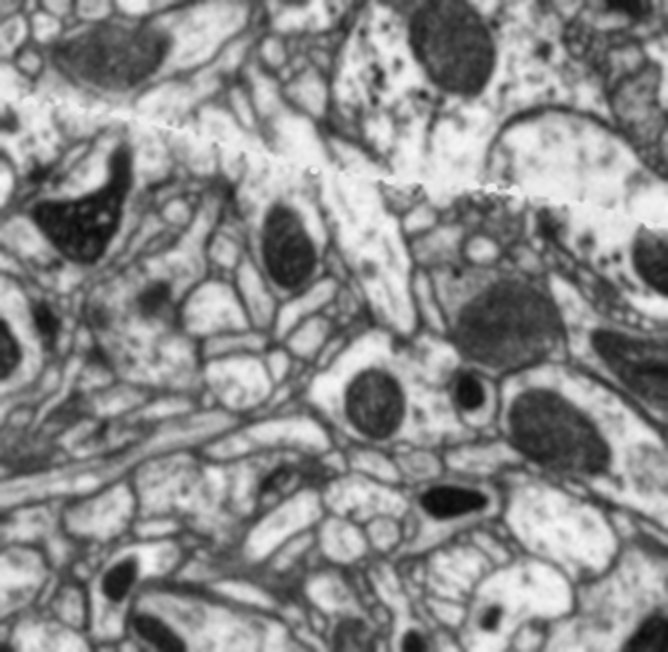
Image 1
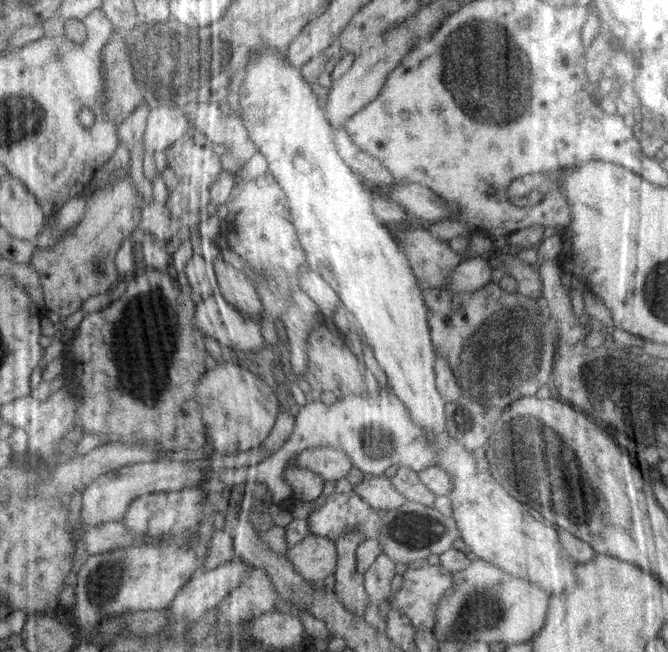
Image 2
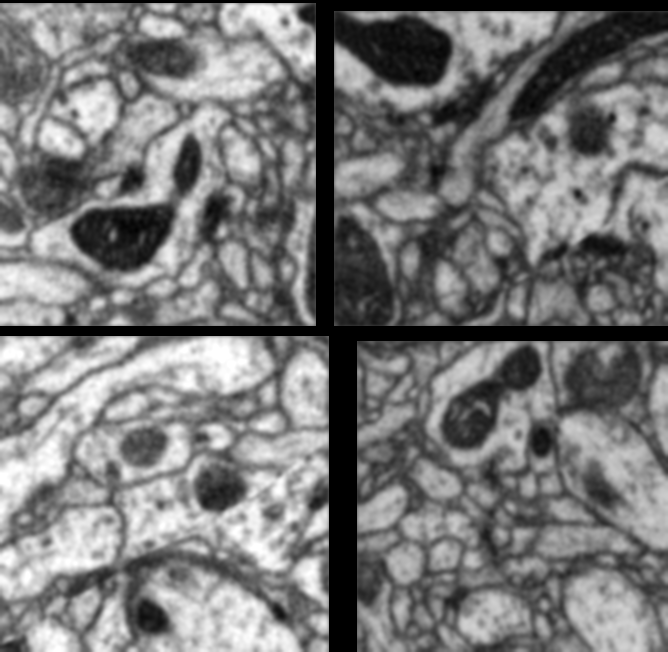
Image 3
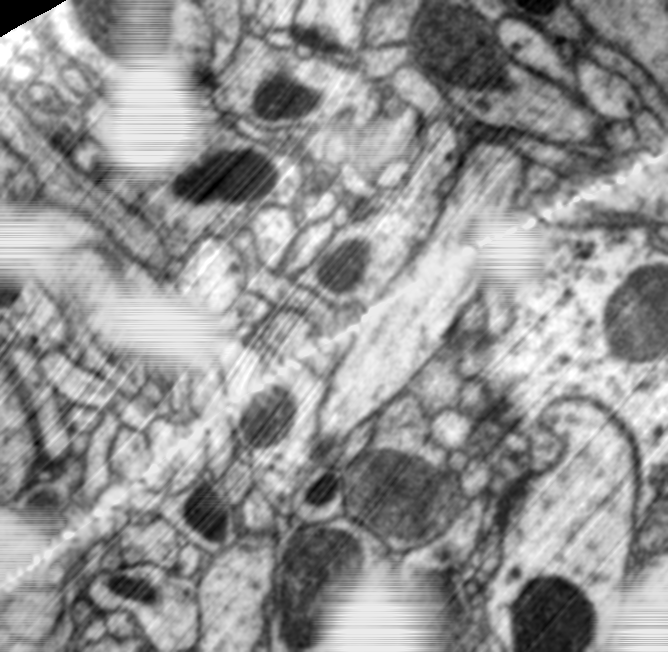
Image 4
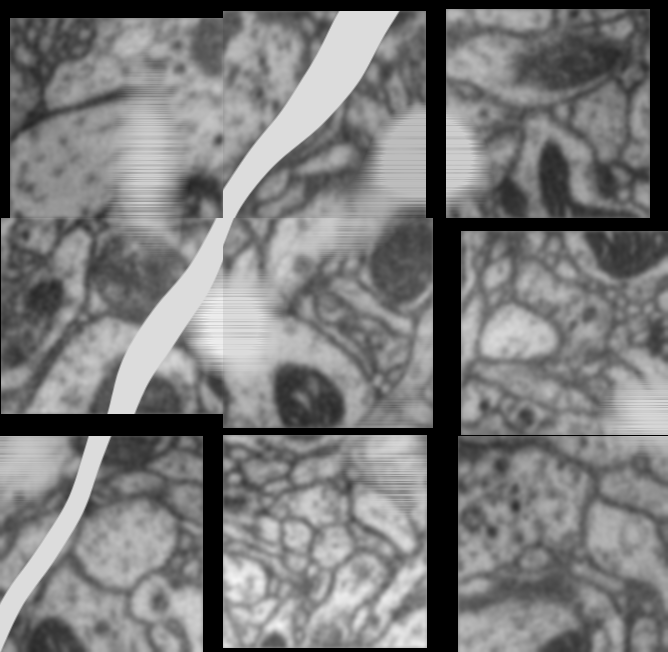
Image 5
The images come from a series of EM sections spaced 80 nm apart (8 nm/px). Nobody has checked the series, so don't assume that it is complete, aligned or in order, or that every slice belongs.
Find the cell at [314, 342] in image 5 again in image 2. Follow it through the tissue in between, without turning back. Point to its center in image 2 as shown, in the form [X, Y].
[379, 433]

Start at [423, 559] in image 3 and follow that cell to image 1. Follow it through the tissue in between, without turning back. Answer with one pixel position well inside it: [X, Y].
[345, 542]

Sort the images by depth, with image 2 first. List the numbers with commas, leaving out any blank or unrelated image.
2, 4, 1, 5, 3

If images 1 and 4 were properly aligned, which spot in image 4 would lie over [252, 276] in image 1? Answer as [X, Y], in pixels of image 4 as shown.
[312, 242]

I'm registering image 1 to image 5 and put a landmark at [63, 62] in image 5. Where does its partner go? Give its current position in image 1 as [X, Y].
[594, 53]

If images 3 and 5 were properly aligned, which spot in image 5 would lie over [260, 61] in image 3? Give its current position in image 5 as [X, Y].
[488, 61]

